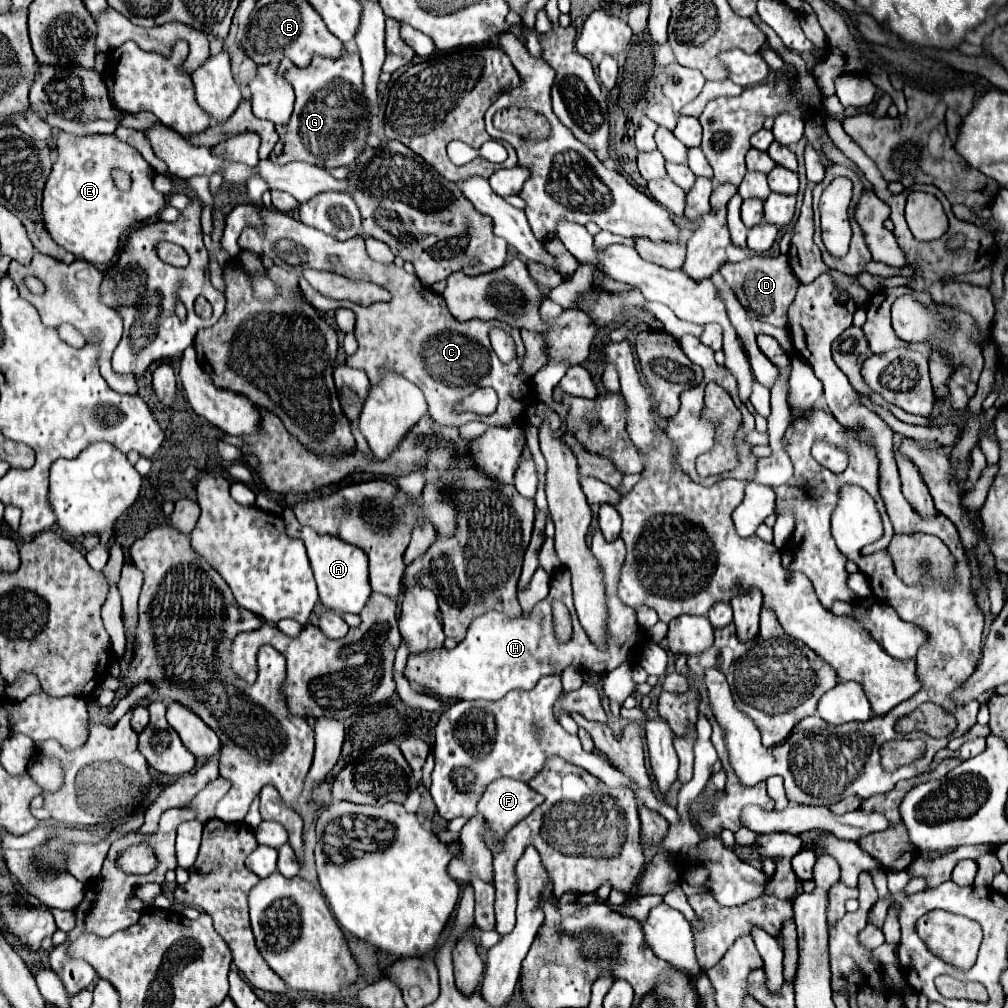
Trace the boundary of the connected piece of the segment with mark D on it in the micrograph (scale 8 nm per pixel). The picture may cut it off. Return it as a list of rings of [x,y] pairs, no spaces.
[[[755,255],[739,263],[725,263],[719,273],[731,285],[737,299],[753,319],[771,323],[787,331],[787,307],[795,299],[795,287],[799,287],[799,281],[795,279],[795,273],[791,271],[791,265],[787,263],[785,255],[779,255],[775,259]]]

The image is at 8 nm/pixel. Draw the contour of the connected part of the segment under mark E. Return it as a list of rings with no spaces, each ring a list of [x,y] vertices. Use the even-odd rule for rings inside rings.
[[[69,133],[57,135],[57,161],[43,189],[43,203],[41,203],[43,221],[51,239],[55,239],[57,245],[71,251],[75,259],[83,259],[89,263],[109,263],[115,257],[119,241],[129,231],[129,227],[133,227],[139,221],[157,217],[165,207],[165,203],[167,197],[153,189],[151,165],[131,145],[117,141],[113,135],[91,135],[91,137],[73,137]],[[115,167],[127,171],[133,179],[131,189],[125,193],[113,185],[111,169]]]

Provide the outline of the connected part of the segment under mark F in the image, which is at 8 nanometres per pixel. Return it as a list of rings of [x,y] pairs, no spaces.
[[[503,777],[487,787],[477,811],[489,823],[491,833],[497,839],[503,839],[503,835],[539,803],[543,803],[543,797],[527,783]]]

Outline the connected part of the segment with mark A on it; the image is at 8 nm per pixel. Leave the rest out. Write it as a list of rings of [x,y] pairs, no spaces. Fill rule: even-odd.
[[[291,509],[283,511],[283,521],[287,525],[287,535],[293,539],[301,539],[307,547],[307,555],[315,573],[317,581],[317,591],[319,591],[319,601],[323,607],[337,611],[337,613],[359,613],[369,595],[371,595],[371,585],[369,585],[369,567],[367,567],[367,555],[359,549],[353,547],[339,537],[333,535],[317,535],[311,527],[303,527]]]

